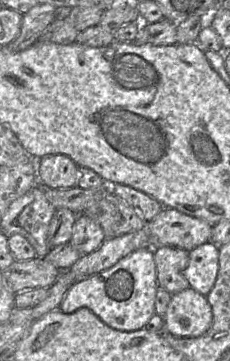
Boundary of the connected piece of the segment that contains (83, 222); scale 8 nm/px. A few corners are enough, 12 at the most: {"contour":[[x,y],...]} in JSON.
{"contour":[[77,214],[70,243],[81,255],[105,241],[98,222]]}

